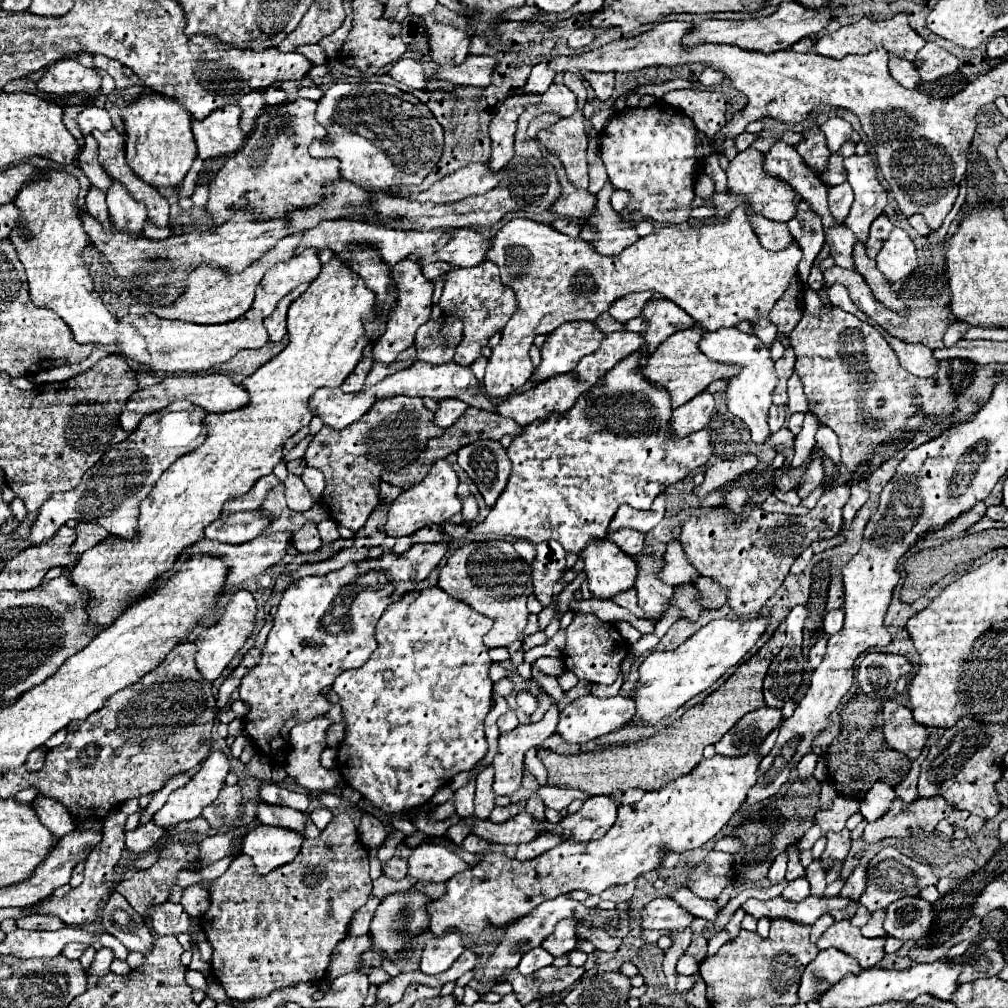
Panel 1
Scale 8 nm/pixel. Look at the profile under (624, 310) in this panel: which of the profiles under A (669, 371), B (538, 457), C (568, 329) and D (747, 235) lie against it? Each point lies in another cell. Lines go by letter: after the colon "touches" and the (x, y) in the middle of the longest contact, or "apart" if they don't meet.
A: apart
B: touches (644, 305)
C: apart
D: touches (630, 293)

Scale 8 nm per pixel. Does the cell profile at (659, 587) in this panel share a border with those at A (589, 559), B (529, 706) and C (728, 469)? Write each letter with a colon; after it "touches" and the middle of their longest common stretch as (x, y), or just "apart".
A: touches (636, 575)
B: apart
C: apart

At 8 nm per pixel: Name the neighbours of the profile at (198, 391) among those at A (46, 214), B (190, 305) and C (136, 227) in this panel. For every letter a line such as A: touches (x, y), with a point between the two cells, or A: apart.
A: touches (194, 372)
B: apart
C: apart

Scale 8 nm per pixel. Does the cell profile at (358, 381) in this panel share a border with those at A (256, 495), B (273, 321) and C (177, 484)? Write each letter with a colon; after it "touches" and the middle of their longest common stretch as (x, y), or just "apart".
A: apart
B: apart
C: touches (351, 371)

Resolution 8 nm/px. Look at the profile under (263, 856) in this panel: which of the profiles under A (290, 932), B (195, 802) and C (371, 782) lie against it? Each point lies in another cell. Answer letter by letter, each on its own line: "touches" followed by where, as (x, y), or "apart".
A: touches (276, 867)
B: apart
C: apart

